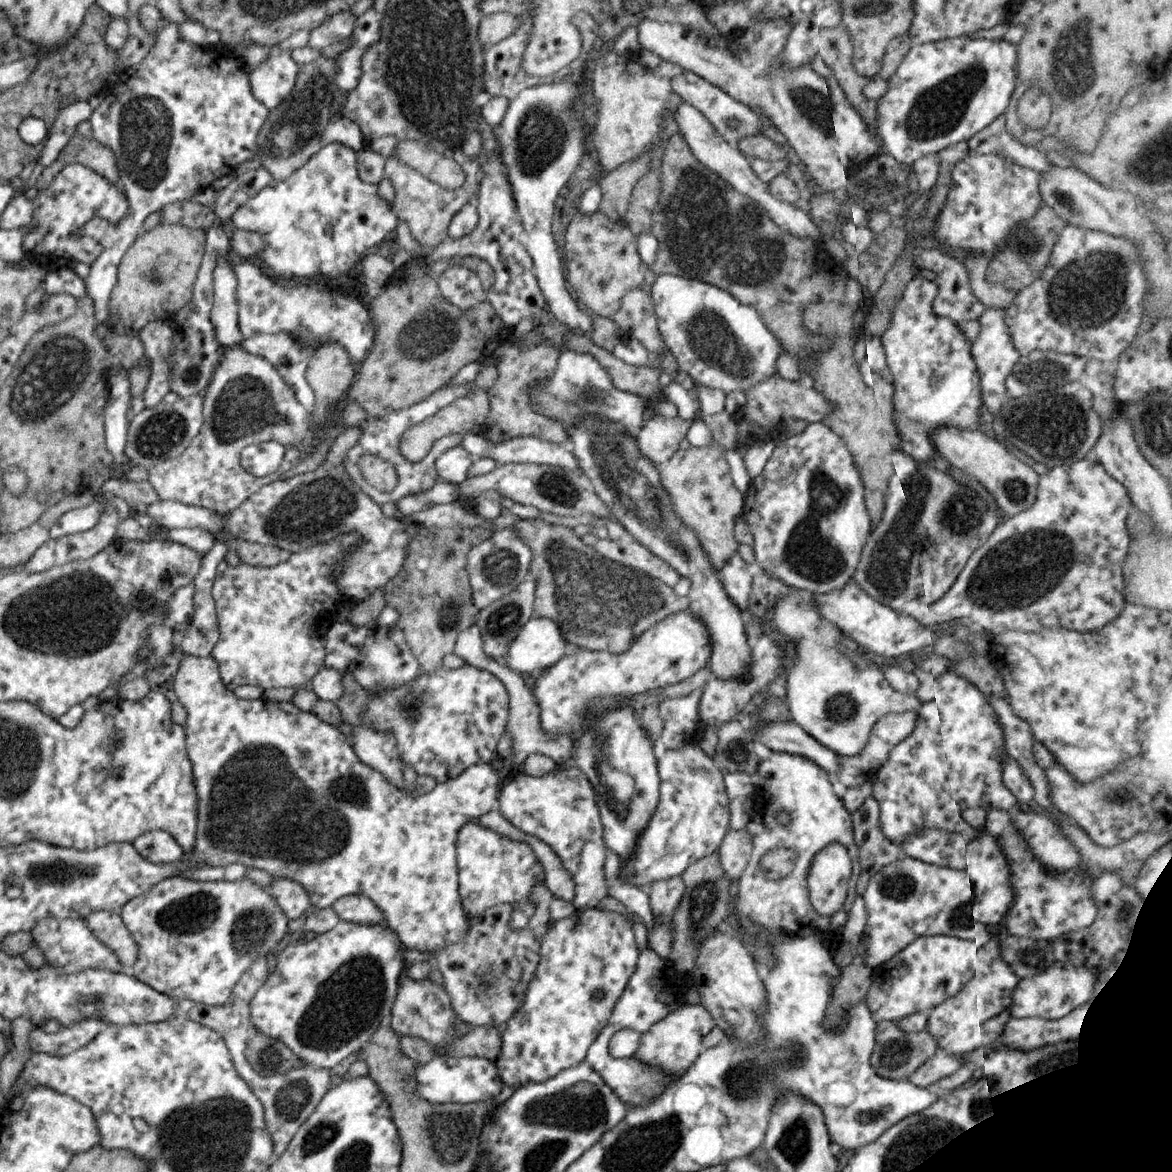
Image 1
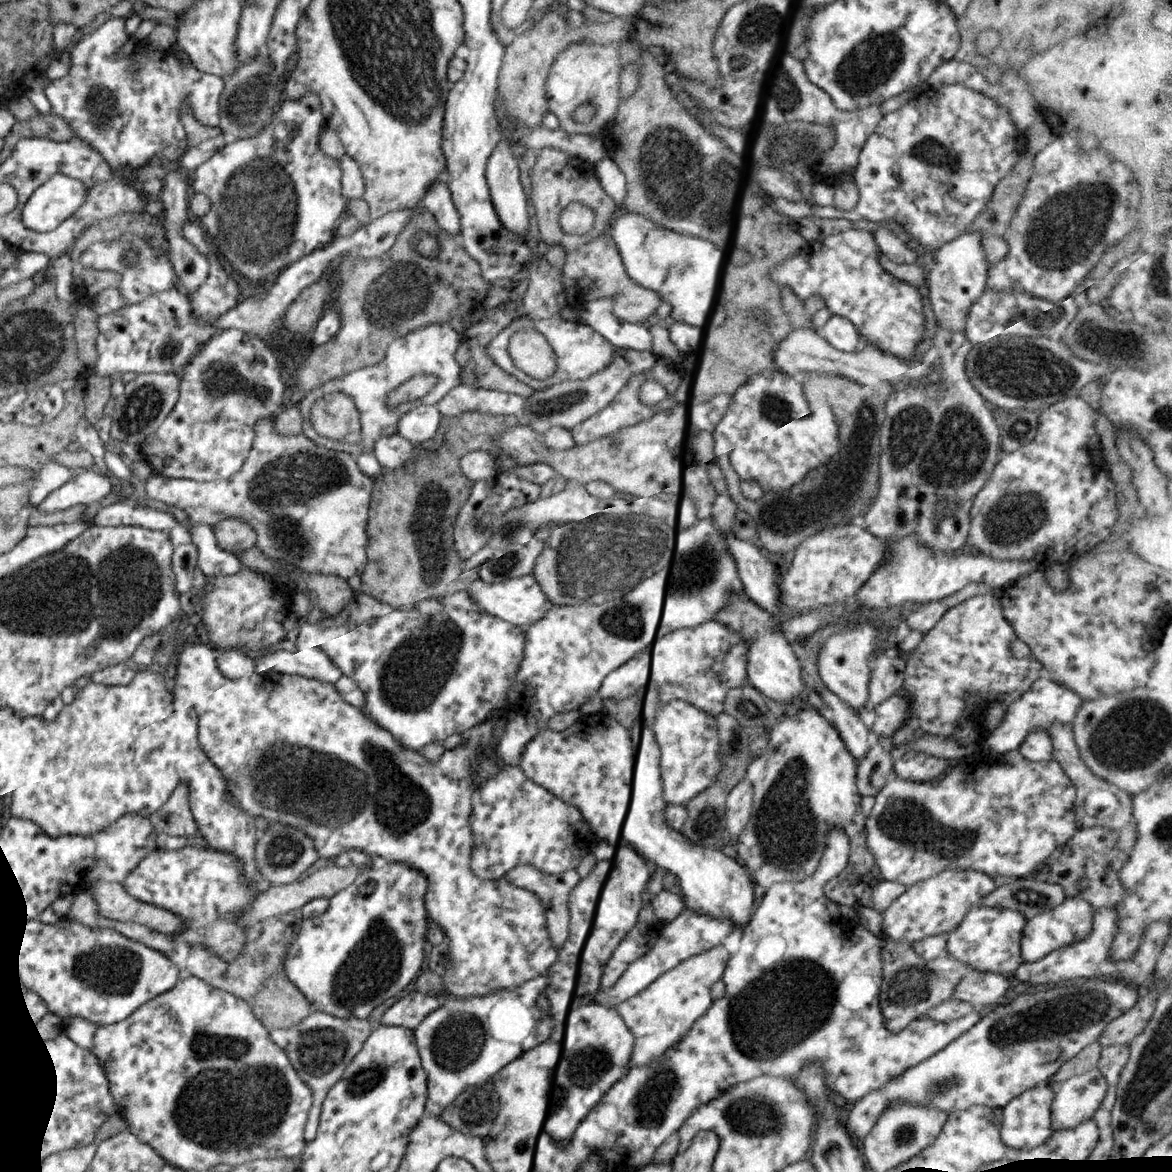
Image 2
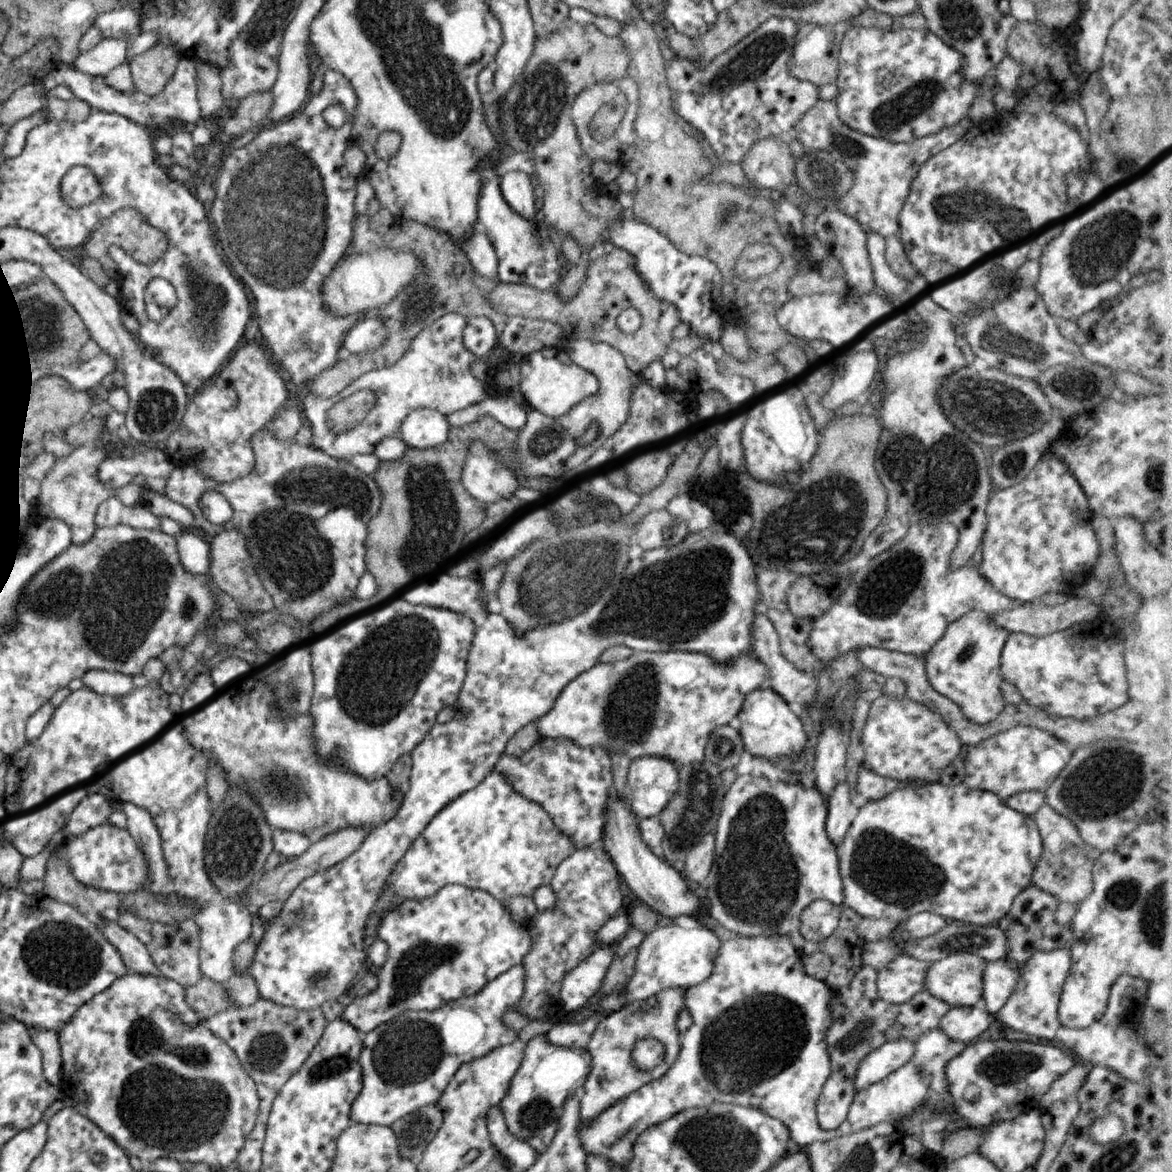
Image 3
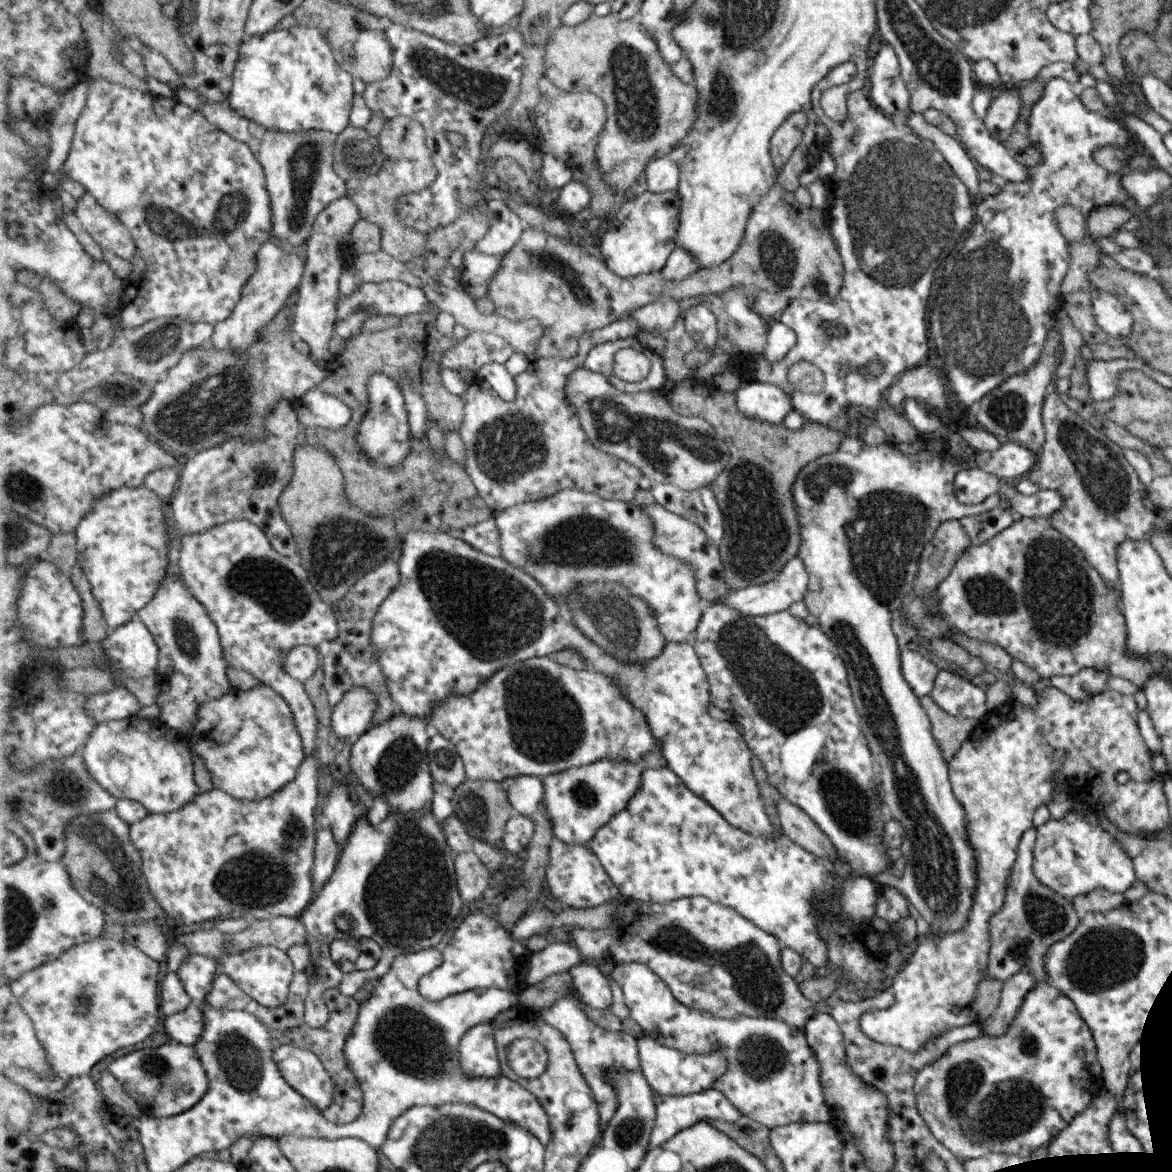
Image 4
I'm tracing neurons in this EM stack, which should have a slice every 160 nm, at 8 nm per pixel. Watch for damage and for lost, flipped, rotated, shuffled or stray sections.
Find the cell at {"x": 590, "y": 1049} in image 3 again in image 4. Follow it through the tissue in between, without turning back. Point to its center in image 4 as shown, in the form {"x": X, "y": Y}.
{"x": 575, "y": 1122}

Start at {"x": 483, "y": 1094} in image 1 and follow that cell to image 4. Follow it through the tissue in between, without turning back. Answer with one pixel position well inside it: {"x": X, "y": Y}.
{"x": 774, "y": 1077}

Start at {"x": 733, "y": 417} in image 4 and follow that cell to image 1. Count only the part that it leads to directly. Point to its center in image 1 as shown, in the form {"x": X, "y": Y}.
{"x": 432, "y": 593}

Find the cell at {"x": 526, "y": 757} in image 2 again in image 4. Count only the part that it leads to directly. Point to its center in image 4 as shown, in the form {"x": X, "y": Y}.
{"x": 579, "y": 801}

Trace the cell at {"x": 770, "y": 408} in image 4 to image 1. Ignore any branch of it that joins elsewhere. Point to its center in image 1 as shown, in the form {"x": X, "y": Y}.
{"x": 452, "y": 465}

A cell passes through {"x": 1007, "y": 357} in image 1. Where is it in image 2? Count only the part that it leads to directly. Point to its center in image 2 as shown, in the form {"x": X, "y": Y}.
{"x": 958, "y": 278}

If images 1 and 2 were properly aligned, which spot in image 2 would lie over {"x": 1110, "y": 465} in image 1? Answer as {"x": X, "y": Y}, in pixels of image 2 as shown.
{"x": 1099, "y": 407}

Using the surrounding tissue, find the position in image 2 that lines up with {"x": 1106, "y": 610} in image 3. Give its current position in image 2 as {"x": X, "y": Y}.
{"x": 1126, "y": 562}

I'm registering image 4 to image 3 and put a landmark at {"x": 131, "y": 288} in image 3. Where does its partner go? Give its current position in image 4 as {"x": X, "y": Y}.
{"x": 1042, "y": 284}

